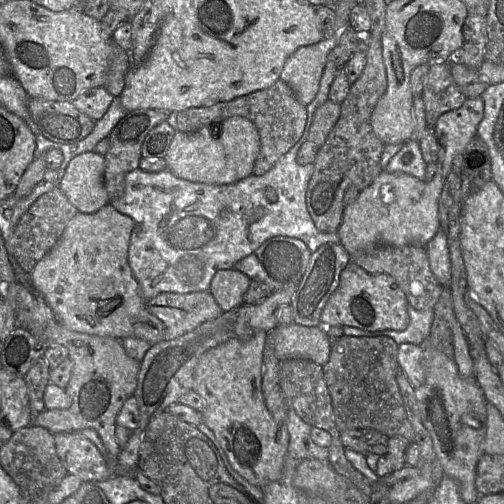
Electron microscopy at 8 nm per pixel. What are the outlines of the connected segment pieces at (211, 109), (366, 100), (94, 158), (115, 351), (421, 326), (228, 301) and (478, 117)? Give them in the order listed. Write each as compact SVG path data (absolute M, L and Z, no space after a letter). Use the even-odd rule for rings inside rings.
M277 80L270 87L237 97L227 102L210 106L188 108L172 115L173 127L184 133L191 133L204 126L210 126L212 135L215 123L233 116L244 117L254 123L260 136L260 153L257 157L253 175L261 176L288 152L302 137L307 120L306 106L301 104L293 90L282 80Z
M366 38L367 63L341 103L340 117L319 148L314 172L306 190L306 205L316 228L324 233L337 231L344 212L344 195L350 186L360 191L367 188L384 170L380 160L385 144L375 135L371 125L372 112L387 89L387 74L382 55L381 38Z
M86 152L67 165L58 188L80 213L92 214L110 203L104 186L104 156Z
M59 321L49 322L46 343L66 347L74 362L72 375L65 388L72 404L68 409L45 409L33 418L32 425L41 426L52 434L95 429L107 451L107 459L116 459L121 448L115 437L116 417L124 402L134 395L140 362L127 355L120 339L74 332Z
M409 305L409 325L403 331L376 330L367 331L353 326L343 326L345 336L389 336L398 345L403 343L422 344L429 336L430 328L434 318L434 310L418 311Z
M234 268L218 270L213 276L209 291L223 311L244 304L243 296L251 279Z
M482 97L467 98L463 105L442 114L433 129L439 144L437 164L446 179L456 155L461 153L477 135L478 125L484 116Z

